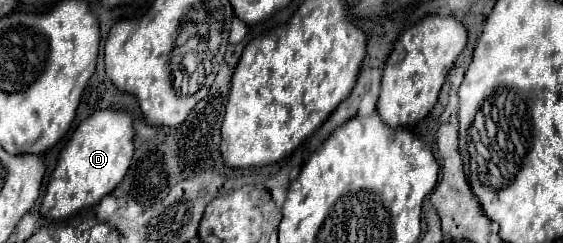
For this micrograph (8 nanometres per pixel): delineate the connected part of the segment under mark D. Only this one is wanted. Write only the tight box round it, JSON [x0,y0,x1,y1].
[41,110,133,220]

